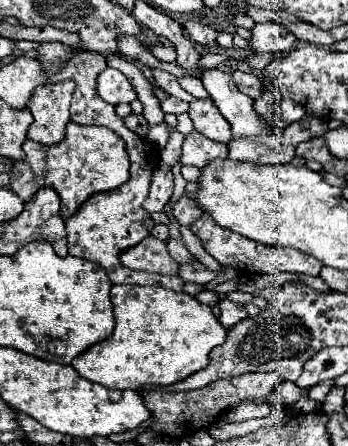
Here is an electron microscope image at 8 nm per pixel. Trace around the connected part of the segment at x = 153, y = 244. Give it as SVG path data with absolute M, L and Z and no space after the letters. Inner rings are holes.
M155 237L143 239L139 245L121 253L121 261L135 271L159 273L159 275L179 275L179 263L167 253L167 243Z

